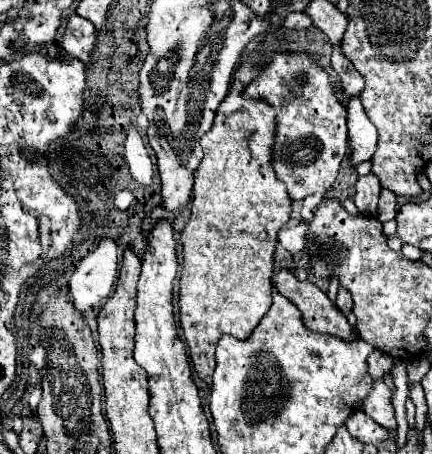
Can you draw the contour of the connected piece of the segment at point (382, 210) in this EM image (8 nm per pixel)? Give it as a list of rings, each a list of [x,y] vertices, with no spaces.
[[[381,189],[381,199],[379,199],[379,221],[391,221],[397,215],[397,195],[393,191]]]

